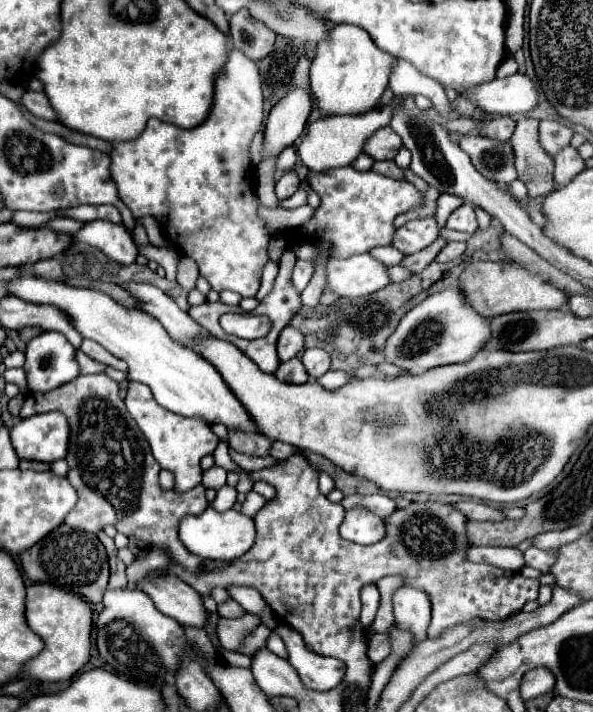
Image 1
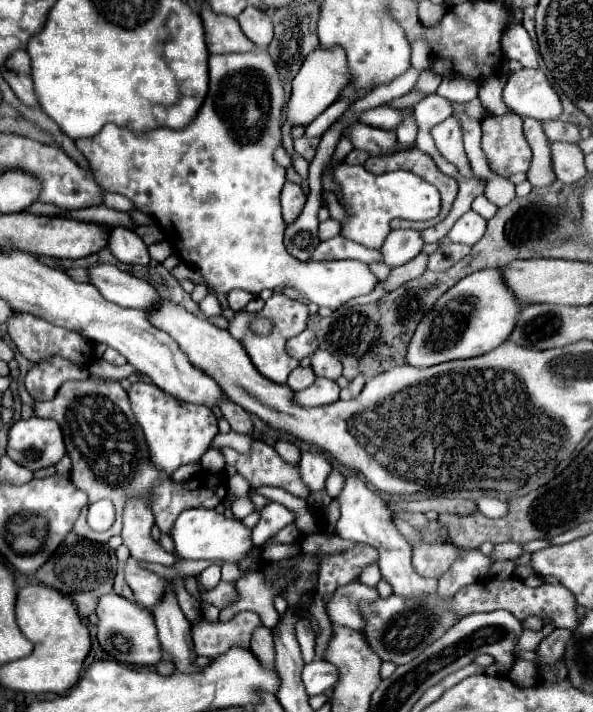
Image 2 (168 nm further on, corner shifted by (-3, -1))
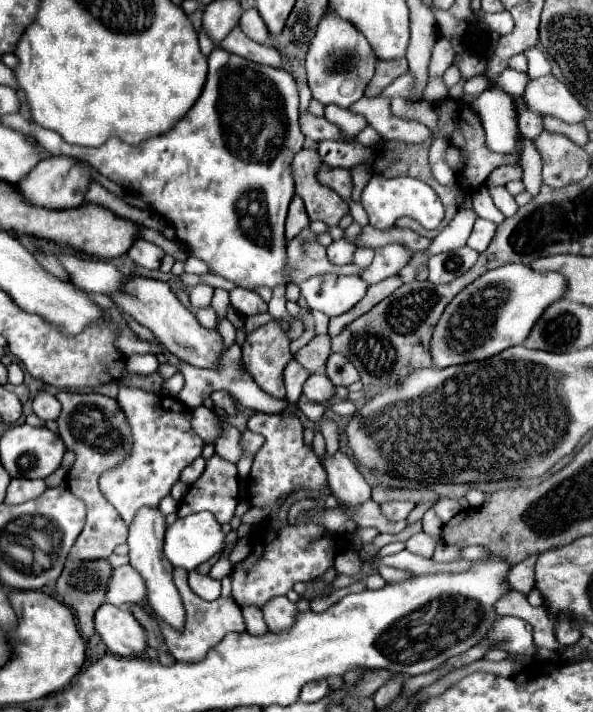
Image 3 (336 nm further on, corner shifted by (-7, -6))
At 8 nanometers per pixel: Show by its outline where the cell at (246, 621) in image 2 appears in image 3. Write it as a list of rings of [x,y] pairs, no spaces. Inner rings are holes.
[[[174,567],[174,583],[180,591],[180,597],[182,597],[182,603],[184,603],[184,609],[186,609],[186,621],[184,621],[184,629],[180,633],[180,629],[172,629],[168,623],[164,623],[150,607],[148,601],[140,601],[136,603],[136,607],[144,609],[150,617],[154,617],[160,625],[160,631],[162,631],[162,637],[164,637],[164,643],[170,651],[170,655],[176,659],[176,661],[200,661],[204,657],[204,653],[214,647],[216,643],[220,643],[220,639],[228,633],[228,631],[244,631],[246,625],[244,625],[244,617],[242,617],[242,611],[240,607],[236,605],[236,601],[230,597],[230,599],[218,599],[218,601],[204,601],[200,597],[196,597],[194,591],[190,591],[188,583],[186,583],[186,575],[188,571],[180,569],[180,567]]]

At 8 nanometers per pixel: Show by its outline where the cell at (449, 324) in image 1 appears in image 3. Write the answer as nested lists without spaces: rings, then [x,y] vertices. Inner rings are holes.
[[[510,263],[484,273],[444,309],[434,335],[432,359],[438,369],[490,359],[508,347],[522,345],[540,315],[566,293],[566,279],[556,271],[536,271],[524,263]]]

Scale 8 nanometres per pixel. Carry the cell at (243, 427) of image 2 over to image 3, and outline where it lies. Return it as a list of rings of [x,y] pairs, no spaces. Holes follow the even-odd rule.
[[[214,391],[214,393],[210,395],[210,399],[214,401],[216,407],[224,409],[228,415],[234,415],[236,407],[234,407],[234,399],[232,399],[232,395],[230,395],[228,391]]]

